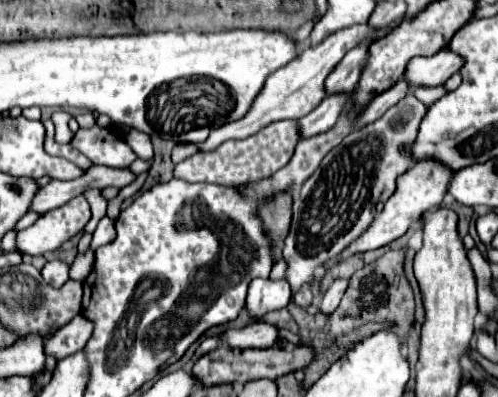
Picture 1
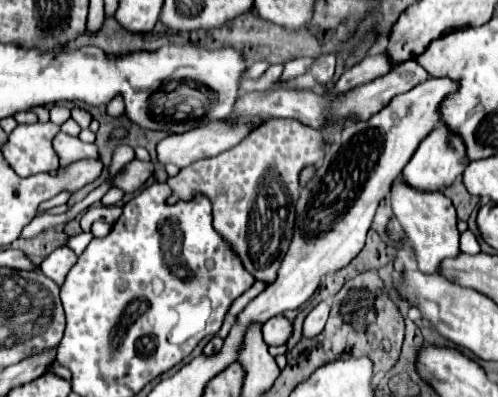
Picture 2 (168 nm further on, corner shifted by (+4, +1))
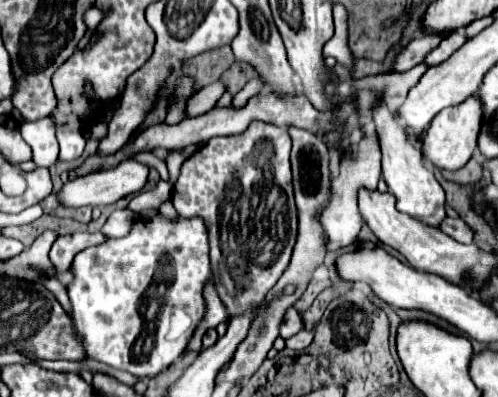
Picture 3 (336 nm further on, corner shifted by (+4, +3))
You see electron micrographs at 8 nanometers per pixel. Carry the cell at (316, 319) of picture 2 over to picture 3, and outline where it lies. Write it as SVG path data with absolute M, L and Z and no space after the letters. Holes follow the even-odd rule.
M302 328L296 336L286 340L286 348L290 348L290 350L304 350L312 342L312 338L314 338L314 330Z

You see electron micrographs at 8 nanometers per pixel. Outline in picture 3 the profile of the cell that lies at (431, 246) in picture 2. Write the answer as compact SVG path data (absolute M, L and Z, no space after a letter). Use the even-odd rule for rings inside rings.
M380 102L376 110L372 110L372 114L382 148L382 176L390 192L396 196L396 208L432 228L440 228L442 220L446 218L446 194L444 188L438 184L432 166L424 162L420 148L412 140L408 140L408 134L400 128L394 114L384 102Z

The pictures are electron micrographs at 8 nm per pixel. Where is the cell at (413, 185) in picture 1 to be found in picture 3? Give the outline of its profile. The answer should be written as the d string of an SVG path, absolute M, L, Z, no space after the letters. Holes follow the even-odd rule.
M470 96L468 100L464 100L464 104L458 104L454 108L444 108L444 112L440 112L436 120L432 120L430 128L424 134L424 140L422 140L424 160L440 170L460 170L462 166L466 166L466 162L470 160L476 148L480 118L482 118L482 104L478 96Z

